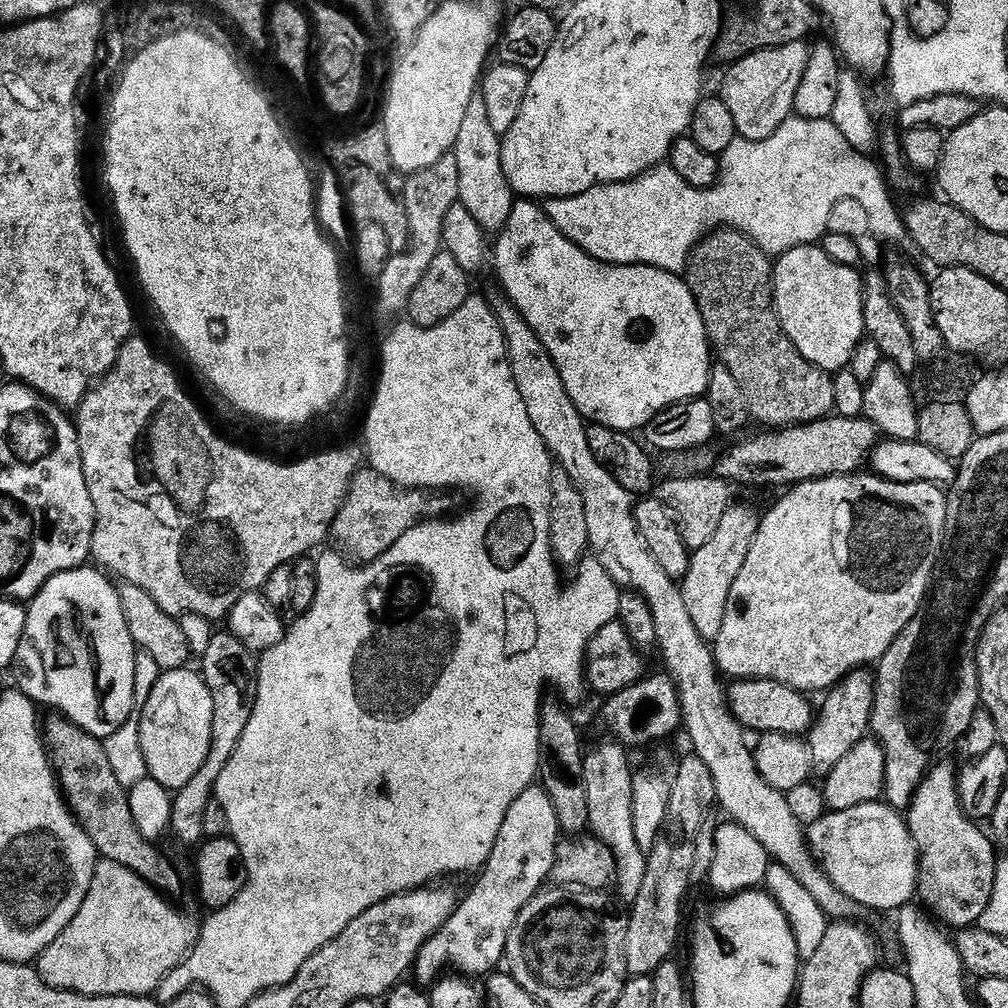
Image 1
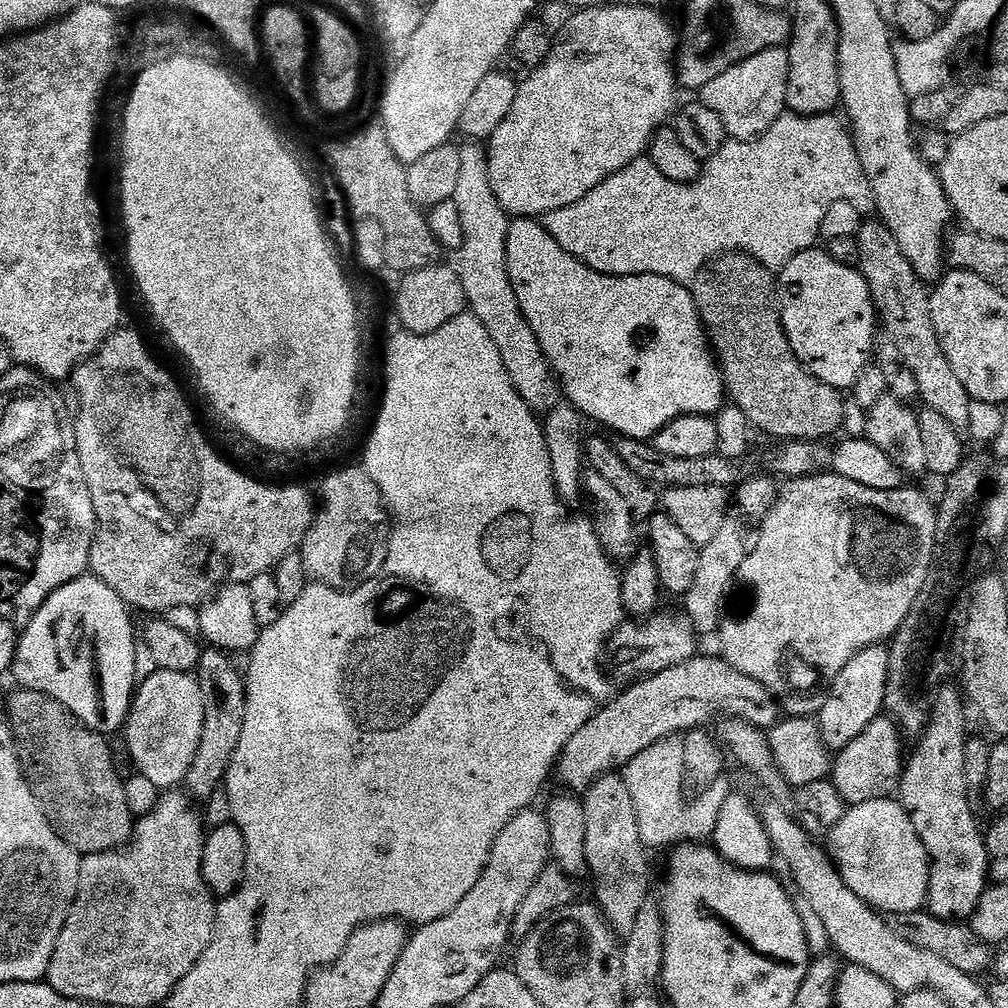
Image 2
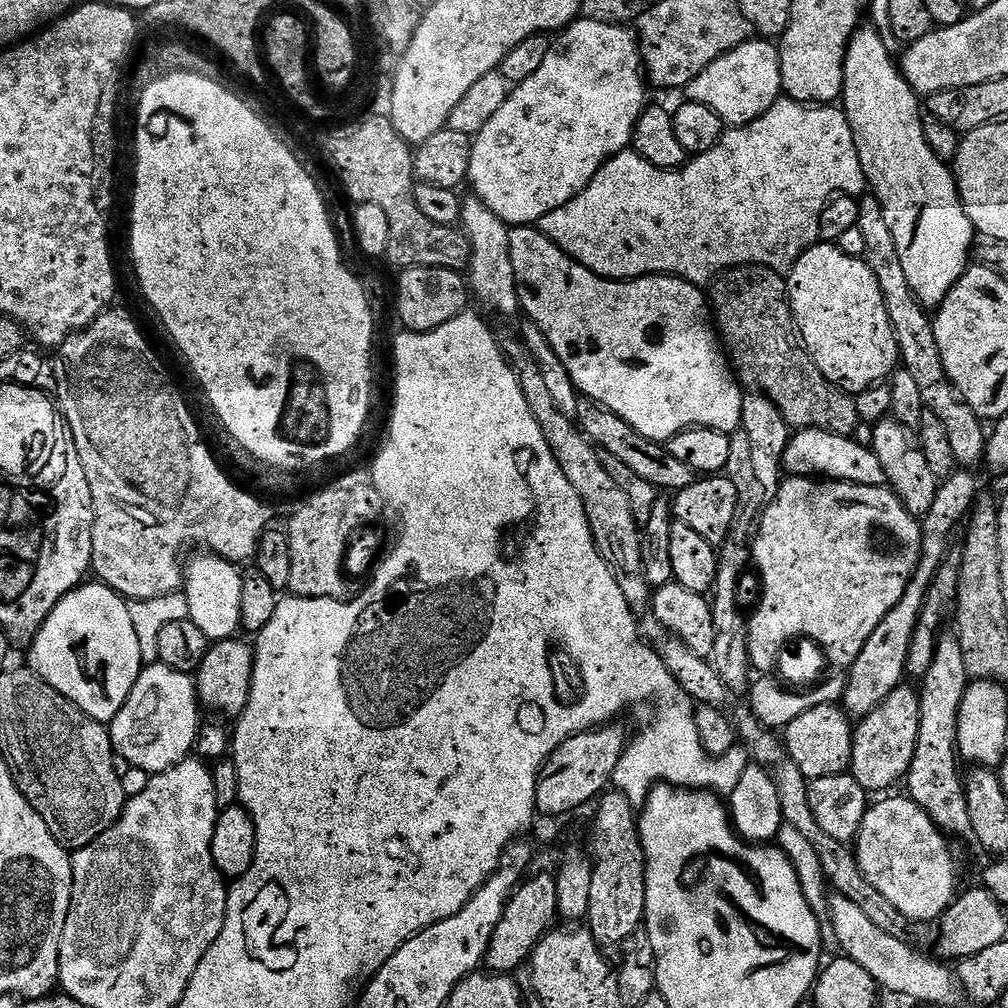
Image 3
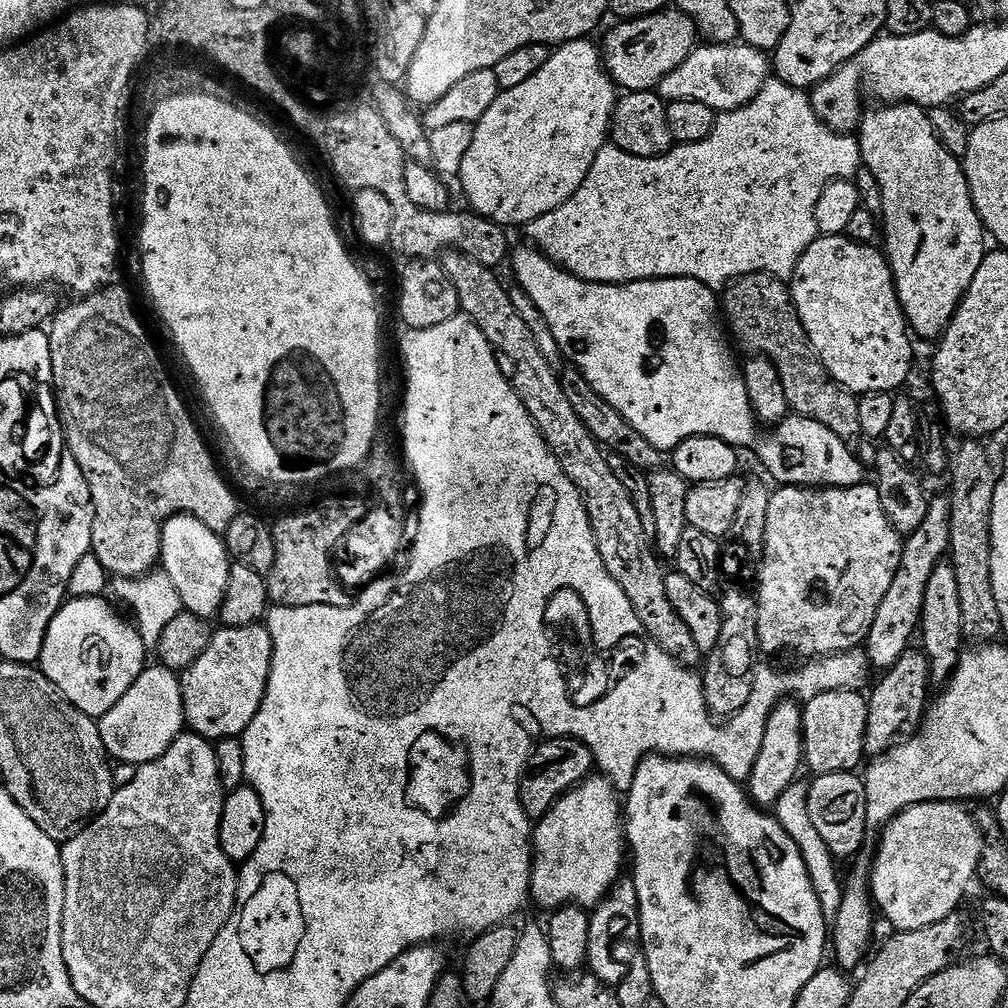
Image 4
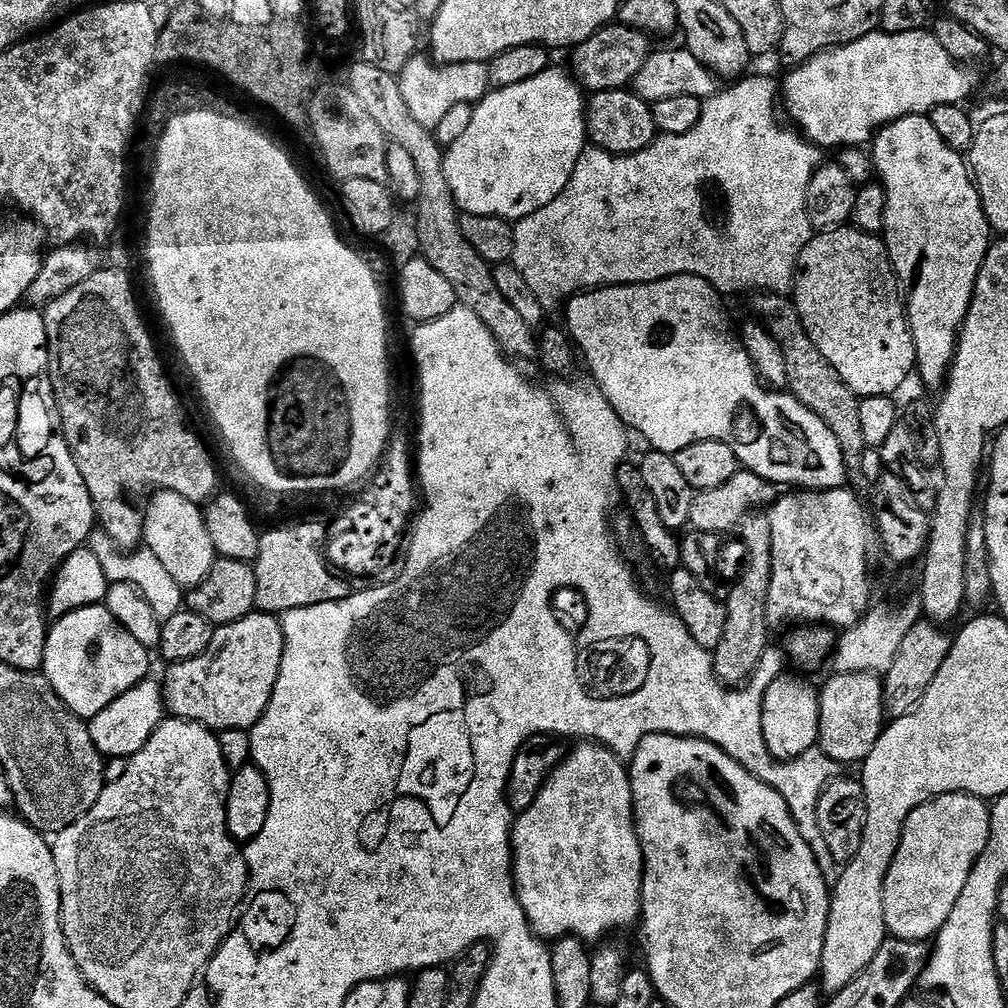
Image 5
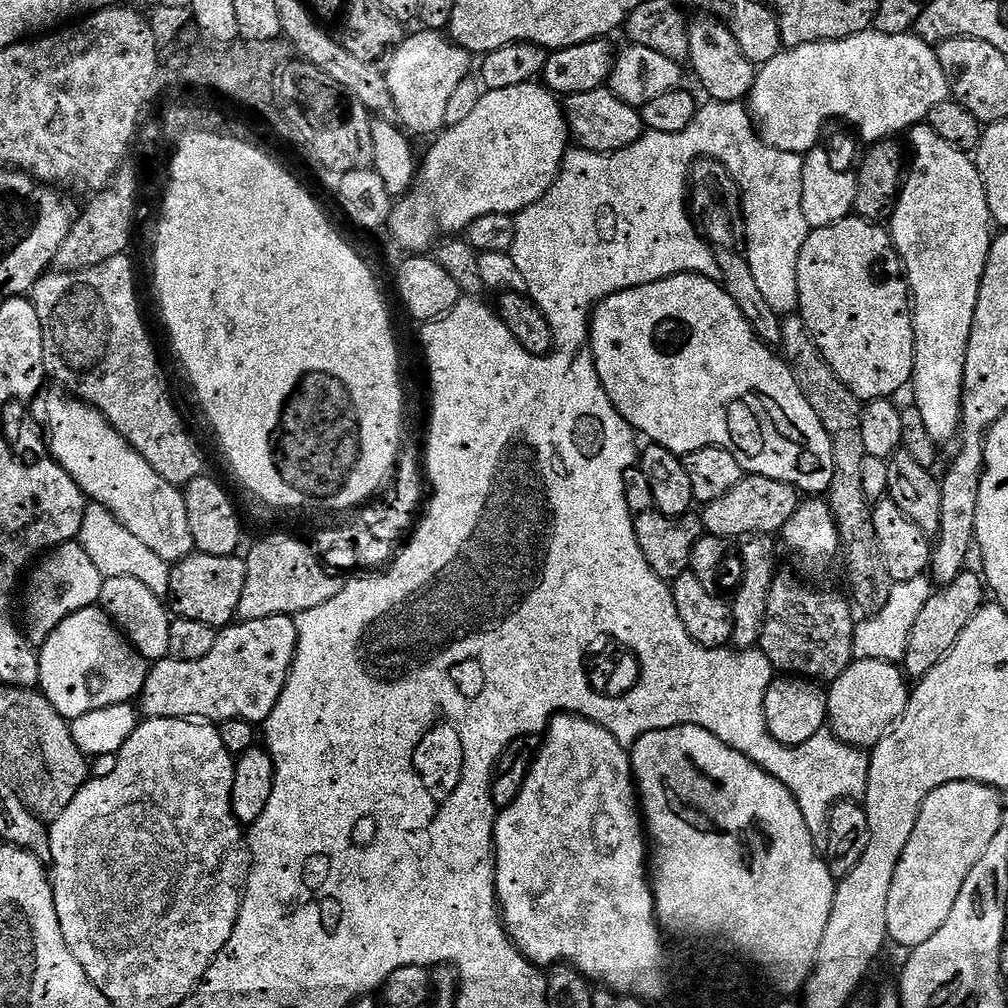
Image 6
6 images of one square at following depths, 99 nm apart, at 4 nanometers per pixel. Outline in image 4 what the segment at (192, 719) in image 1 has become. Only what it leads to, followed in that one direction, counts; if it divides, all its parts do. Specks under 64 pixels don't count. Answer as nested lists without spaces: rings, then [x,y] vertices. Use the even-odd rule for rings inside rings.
[[[145,667],[144,673],[136,679],[134,686],[130,686],[130,690],[126,690],[126,694],[122,694],[122,698],[105,716],[99,717],[98,723],[102,742],[113,761],[136,765],[154,762],[158,758],[162,758],[162,754],[166,754],[166,750],[170,750],[172,743],[185,731],[186,721],[182,690],[180,689],[180,676],[166,667],[155,667]]]

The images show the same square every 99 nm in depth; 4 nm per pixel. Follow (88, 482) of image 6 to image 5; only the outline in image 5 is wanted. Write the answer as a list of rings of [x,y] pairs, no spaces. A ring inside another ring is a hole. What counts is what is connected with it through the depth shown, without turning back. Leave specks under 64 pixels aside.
[[[162,492],[151,493],[152,501],[148,509],[143,509],[144,539],[143,543],[166,566],[167,572],[178,582],[180,587],[191,590],[198,587],[210,574],[217,562],[216,547],[210,542],[210,532],[206,530],[206,522],[201,505],[182,498],[182,494]]]

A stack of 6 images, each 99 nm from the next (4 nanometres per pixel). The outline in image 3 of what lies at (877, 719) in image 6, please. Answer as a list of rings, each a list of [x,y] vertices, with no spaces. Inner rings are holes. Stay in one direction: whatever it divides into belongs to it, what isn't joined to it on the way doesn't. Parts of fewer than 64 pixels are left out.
[[[835,703],[819,704],[795,716],[787,728],[783,729],[782,741],[788,757],[802,770],[805,778],[811,781],[847,773],[851,769],[853,731],[853,721],[843,707]]]

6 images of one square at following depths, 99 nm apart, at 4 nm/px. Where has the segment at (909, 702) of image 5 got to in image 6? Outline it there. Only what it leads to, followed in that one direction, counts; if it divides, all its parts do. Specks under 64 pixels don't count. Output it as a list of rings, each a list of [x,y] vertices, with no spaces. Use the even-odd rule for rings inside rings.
[[[971,570],[960,572],[958,578],[933,591],[932,597],[915,619],[902,661],[903,671],[913,681],[919,682],[923,676],[930,674],[930,670],[934,670],[934,666],[938,666],[938,662],[942,662],[942,658],[946,658],[954,642],[958,642],[958,634],[966,630],[970,618],[974,618],[974,614],[978,614],[978,610],[984,607],[986,603],[984,592],[986,596],[986,581],[983,575],[979,571]]]

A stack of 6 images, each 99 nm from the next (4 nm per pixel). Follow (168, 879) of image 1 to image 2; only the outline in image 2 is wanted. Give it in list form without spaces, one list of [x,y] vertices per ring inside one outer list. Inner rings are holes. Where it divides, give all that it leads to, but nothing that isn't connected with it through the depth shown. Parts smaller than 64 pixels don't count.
[[[20,688],[8,700],[7,723],[16,737],[20,765],[52,828],[74,851],[115,852],[132,838],[134,815],[127,805],[125,777],[112,761],[112,748],[69,708],[38,690]]]

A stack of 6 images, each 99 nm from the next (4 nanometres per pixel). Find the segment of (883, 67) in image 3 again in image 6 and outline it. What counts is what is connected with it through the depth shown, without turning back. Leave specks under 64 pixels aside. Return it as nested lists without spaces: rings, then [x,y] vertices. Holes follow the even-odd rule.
[[[926,122],[915,125],[907,133],[906,139],[912,143],[912,152],[910,148],[910,167],[907,169],[906,175],[900,185],[900,195],[897,196],[892,210],[890,231],[894,246],[898,250],[901,262],[904,264],[904,275],[908,282],[908,291],[912,306],[912,329],[914,330],[914,350],[916,351],[916,357],[914,358],[910,392],[916,395],[914,406],[922,414],[922,419],[926,421],[926,430],[930,430],[930,438],[934,438],[937,445],[944,446],[947,440],[955,441],[960,435],[966,350],[970,346],[970,330],[974,326],[974,310],[978,306],[978,290],[982,286],[982,274],[986,270],[986,258],[990,254],[990,246],[994,239],[994,232],[991,232],[988,227],[993,227],[994,221],[986,202],[986,190],[982,186],[982,178],[976,169],[975,159],[969,153],[950,146],[950,142],[945,142],[943,138],[938,138],[938,134],[934,134],[934,130]]]

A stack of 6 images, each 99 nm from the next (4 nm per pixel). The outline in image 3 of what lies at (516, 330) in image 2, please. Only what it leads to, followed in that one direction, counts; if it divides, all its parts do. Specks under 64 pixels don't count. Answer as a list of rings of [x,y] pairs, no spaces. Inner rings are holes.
[[[469,198],[464,204],[464,209],[459,209],[458,220],[462,231],[468,236],[472,247],[472,261],[468,263],[466,280],[470,285],[470,292],[488,308],[493,308],[500,316],[512,316],[521,311],[516,279],[514,278],[514,262],[510,262],[510,231],[509,225],[494,214],[482,201]]]

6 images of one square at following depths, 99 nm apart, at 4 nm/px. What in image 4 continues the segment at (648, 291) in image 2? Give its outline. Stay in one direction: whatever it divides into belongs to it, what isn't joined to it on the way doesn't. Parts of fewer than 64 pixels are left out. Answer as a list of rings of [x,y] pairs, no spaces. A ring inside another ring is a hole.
[[[527,247],[520,248],[517,252],[515,249],[511,253],[510,265],[512,264],[512,272],[516,275],[515,283],[538,306],[542,318],[546,318],[551,332],[554,333],[554,342],[558,342],[560,347],[561,357],[571,367],[578,369],[586,378],[586,382],[590,382],[590,386],[594,386],[594,390],[598,390],[598,394],[602,394],[602,398],[606,398],[606,402],[610,402],[610,406],[614,406],[614,410],[618,410],[618,414],[622,414],[622,418],[626,418],[626,422],[630,422],[630,426],[634,426],[634,430],[638,430],[638,434],[642,434],[642,438],[646,438],[646,442],[650,442],[650,446],[654,446],[659,452],[668,454],[691,436],[722,438],[722,442],[732,445],[737,450],[745,450],[744,448],[750,447],[755,442],[758,421],[752,412],[750,398],[746,394],[746,382],[741,365],[738,360],[736,364],[736,356],[732,353],[731,346],[728,345],[729,337],[726,335],[726,324],[722,319],[722,304],[713,289],[690,278],[639,280],[633,284],[595,284],[570,274],[561,265],[548,259],[539,248]]]

